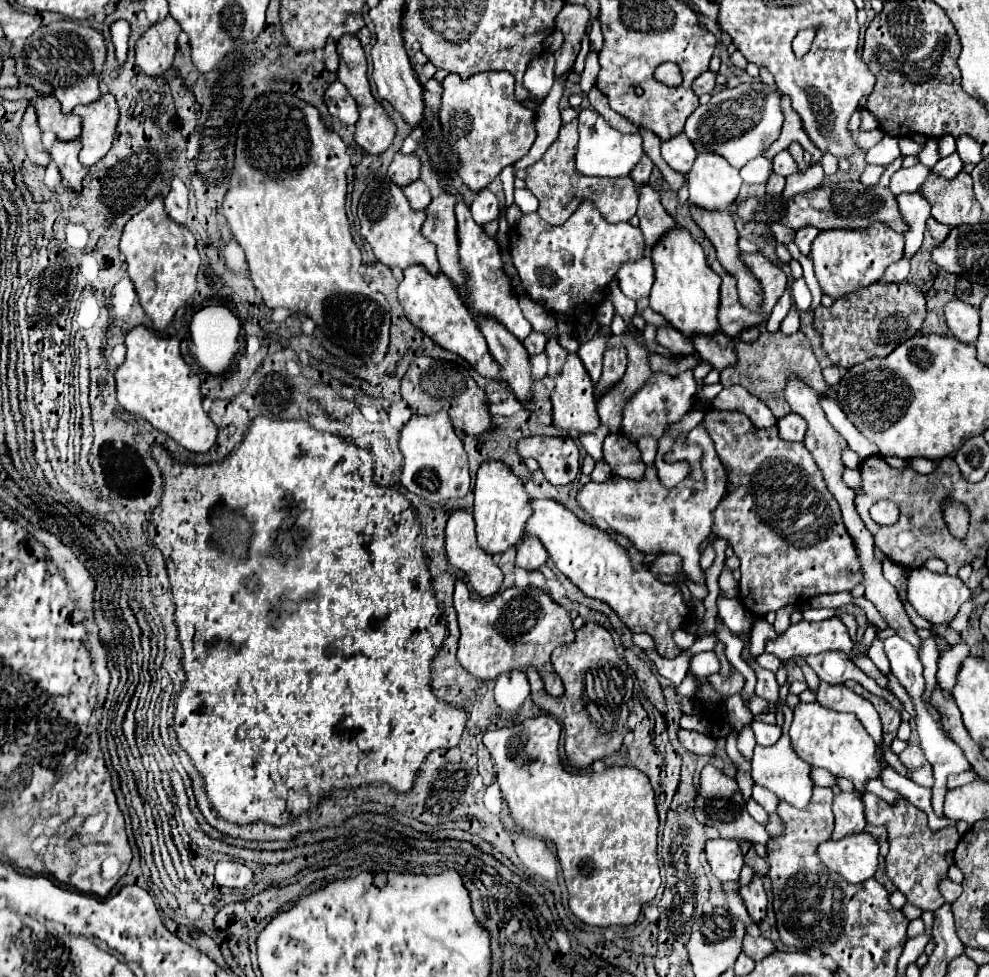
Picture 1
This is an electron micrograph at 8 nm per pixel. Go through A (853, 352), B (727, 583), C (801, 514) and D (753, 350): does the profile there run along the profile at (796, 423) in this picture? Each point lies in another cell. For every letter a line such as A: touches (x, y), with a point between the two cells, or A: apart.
A: apart
B: apart
C: touches (783, 438)
D: touches (783, 414)

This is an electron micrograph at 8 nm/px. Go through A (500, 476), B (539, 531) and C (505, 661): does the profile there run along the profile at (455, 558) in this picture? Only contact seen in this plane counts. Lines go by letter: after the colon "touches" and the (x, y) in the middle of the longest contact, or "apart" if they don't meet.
A: touches (476, 538)
B: apart
C: touches (490, 596)

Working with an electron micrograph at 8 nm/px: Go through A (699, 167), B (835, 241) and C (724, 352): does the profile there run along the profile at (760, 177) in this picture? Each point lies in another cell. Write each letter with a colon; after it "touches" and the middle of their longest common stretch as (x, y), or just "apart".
A: touches (740, 176)
B: apart
C: apart

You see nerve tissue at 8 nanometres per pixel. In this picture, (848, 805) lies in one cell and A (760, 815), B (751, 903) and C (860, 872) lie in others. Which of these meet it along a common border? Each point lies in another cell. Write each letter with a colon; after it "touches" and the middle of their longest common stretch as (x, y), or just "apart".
A: apart
B: apart
C: touches (847, 836)

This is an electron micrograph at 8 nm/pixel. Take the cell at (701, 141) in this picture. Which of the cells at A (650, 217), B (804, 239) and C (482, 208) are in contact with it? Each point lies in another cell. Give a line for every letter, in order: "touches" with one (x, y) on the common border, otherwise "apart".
A: apart
B: apart
C: apart

